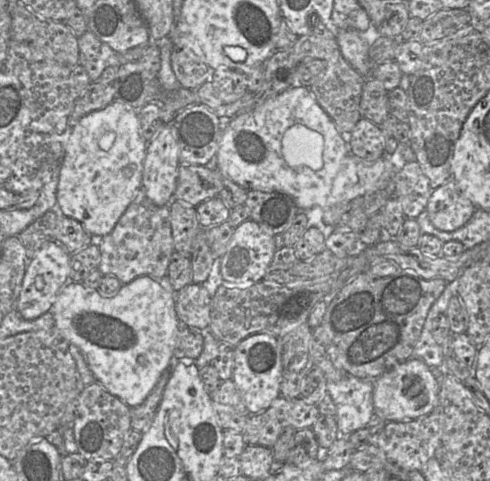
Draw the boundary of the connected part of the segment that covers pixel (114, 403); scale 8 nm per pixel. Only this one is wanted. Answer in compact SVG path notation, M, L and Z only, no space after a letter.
M94 381L83 388L76 400L72 427L78 453L87 461L113 461L128 432L132 429L130 407L117 396L109 393L99 382Z

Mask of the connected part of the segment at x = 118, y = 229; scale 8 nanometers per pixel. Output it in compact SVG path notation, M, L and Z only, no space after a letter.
M140 188L112 232L103 236L98 246L101 254L98 270L104 276L113 275L122 284L139 276L165 277L174 253L169 207L153 204Z

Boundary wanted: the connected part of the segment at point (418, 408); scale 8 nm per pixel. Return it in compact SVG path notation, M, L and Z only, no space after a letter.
M411 357L394 366L373 381L374 412L394 422L406 422L429 414L438 404L438 384L430 368L421 360Z

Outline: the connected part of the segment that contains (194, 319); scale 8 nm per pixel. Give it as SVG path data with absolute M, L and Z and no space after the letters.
M192 282L175 293L175 311L180 324L200 331L208 330L211 300L203 285Z

